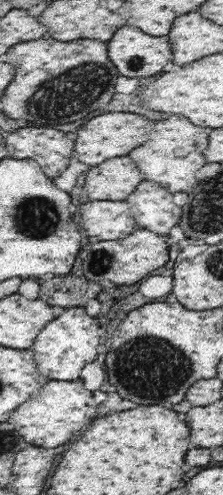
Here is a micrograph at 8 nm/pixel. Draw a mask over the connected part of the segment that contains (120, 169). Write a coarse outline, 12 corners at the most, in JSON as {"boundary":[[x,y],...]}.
{"boundary":[[127,155],[90,166],[89,201],[125,202],[141,181]]}

